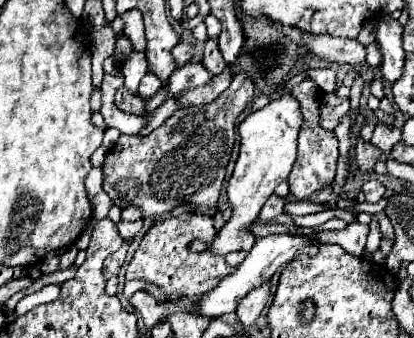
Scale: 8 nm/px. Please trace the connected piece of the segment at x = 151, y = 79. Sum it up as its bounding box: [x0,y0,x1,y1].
[138,73,160,99]

